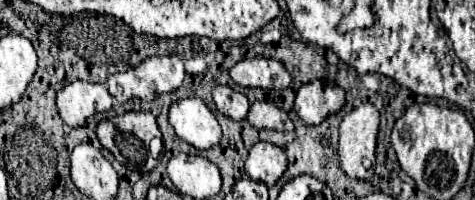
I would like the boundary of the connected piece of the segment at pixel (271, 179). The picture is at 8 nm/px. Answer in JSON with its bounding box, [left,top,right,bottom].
[246,143,288,183]

